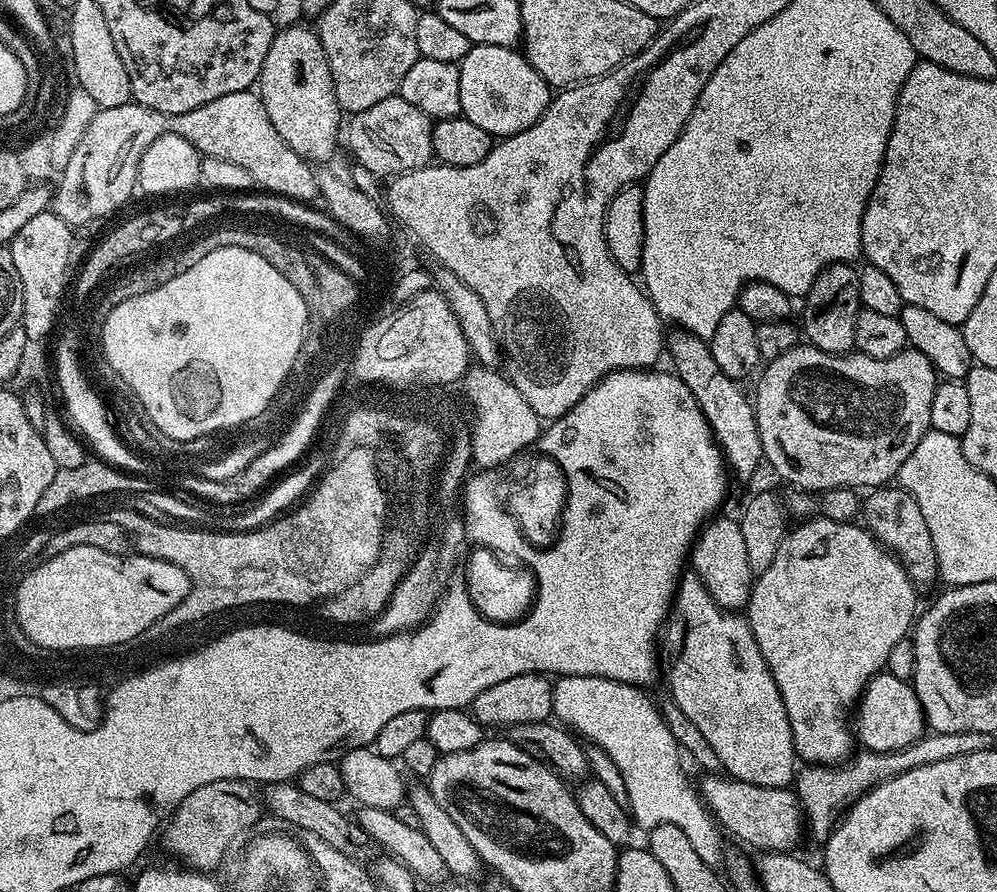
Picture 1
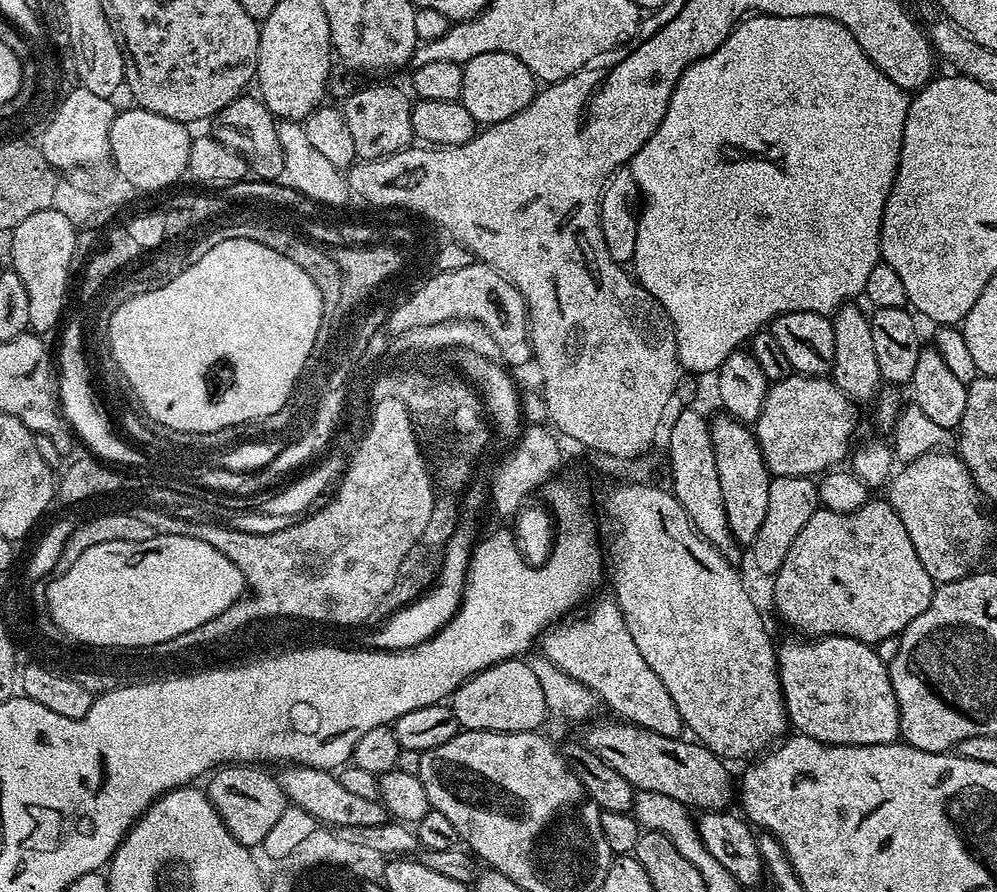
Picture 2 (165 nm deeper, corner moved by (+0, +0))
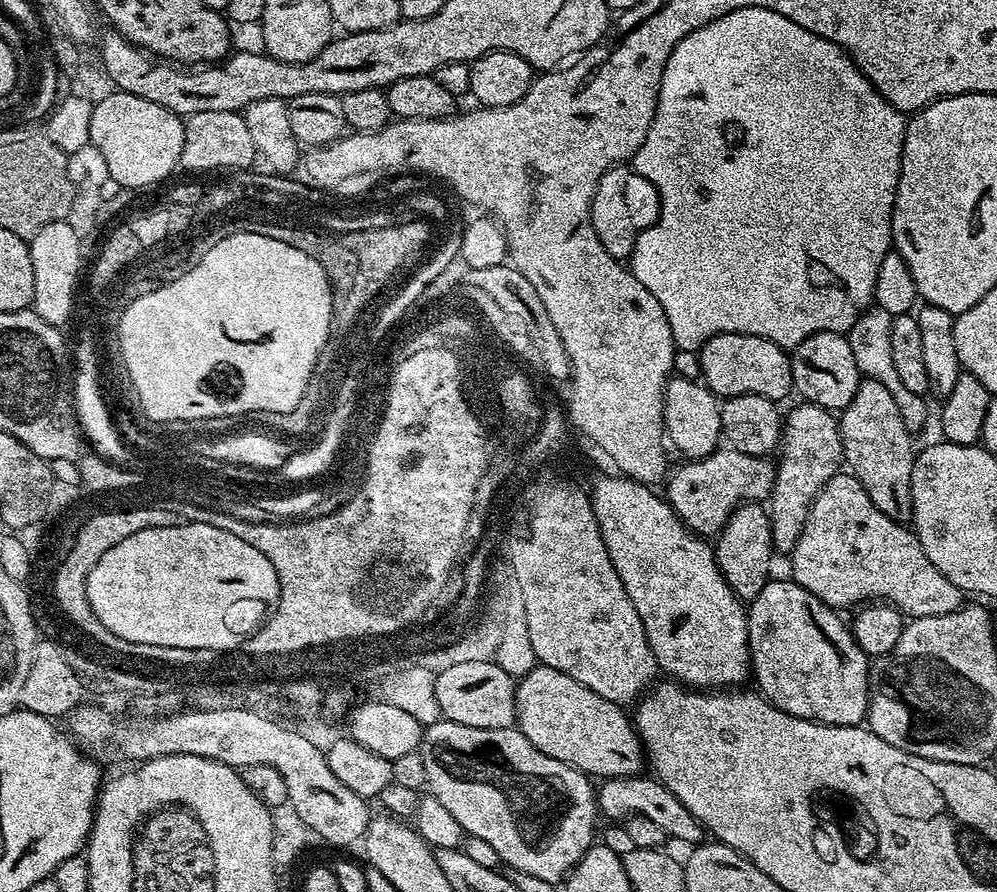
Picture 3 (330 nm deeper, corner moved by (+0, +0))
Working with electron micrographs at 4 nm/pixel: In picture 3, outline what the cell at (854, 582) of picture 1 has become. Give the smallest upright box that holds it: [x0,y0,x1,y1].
[790,470,966,618]

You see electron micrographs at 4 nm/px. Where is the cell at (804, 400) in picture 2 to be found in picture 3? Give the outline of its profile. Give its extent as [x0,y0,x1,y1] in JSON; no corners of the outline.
[671,450,776,537]

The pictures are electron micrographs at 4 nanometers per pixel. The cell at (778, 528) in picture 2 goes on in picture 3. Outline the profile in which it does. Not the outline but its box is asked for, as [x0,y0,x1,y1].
[767,402,845,554]

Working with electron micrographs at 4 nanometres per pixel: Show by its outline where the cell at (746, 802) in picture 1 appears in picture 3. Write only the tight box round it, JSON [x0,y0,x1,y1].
[518,666,642,774]

